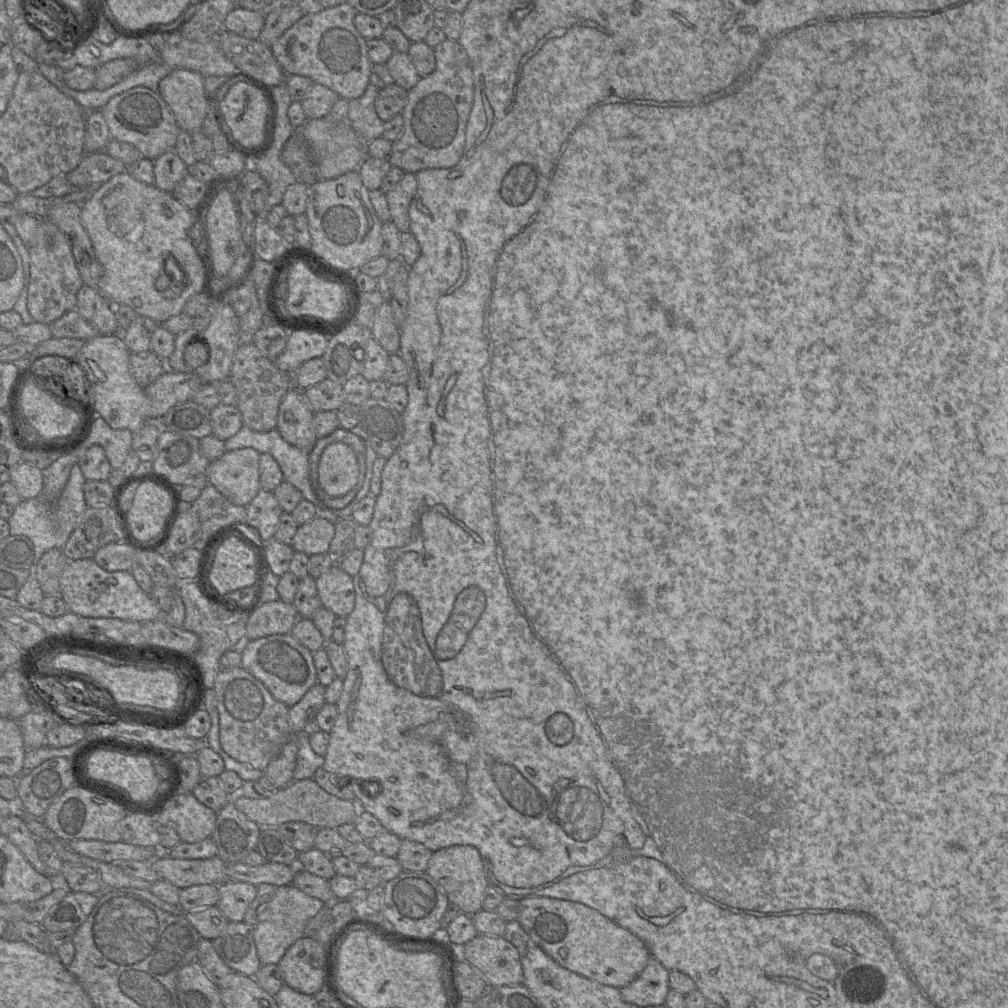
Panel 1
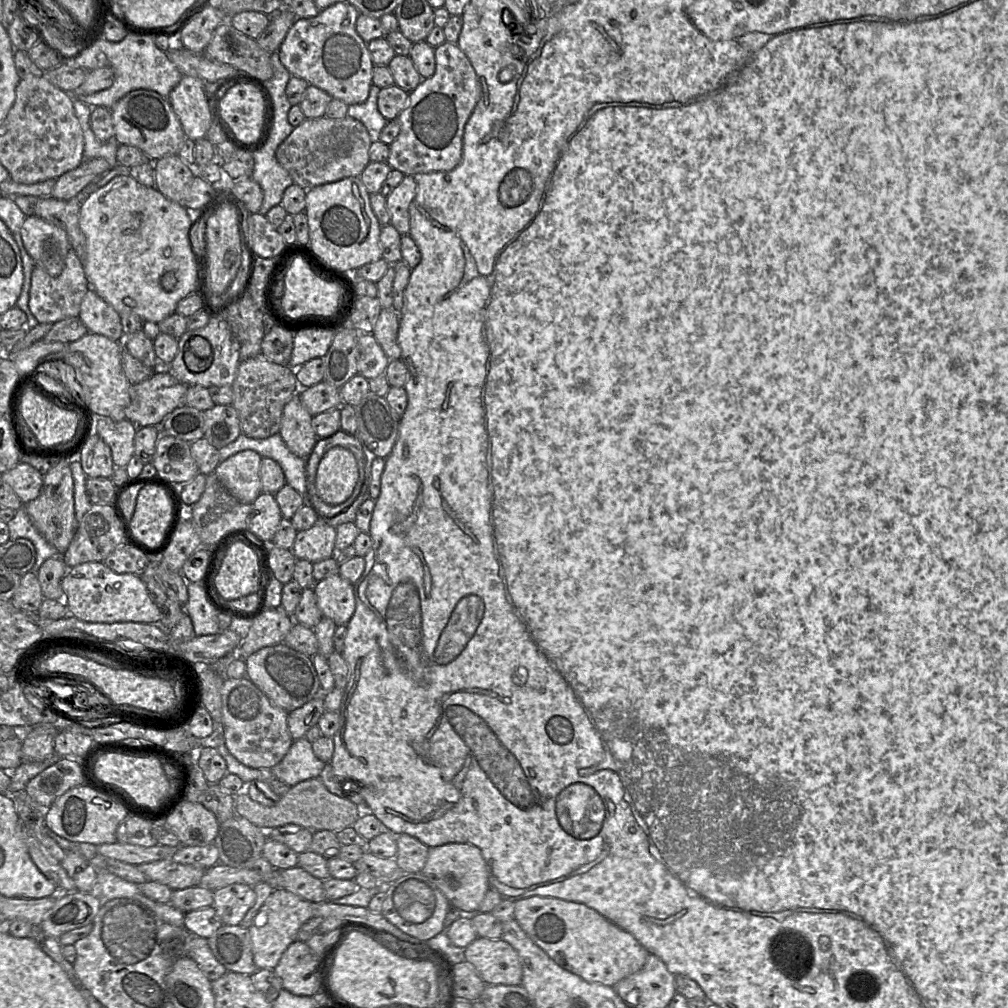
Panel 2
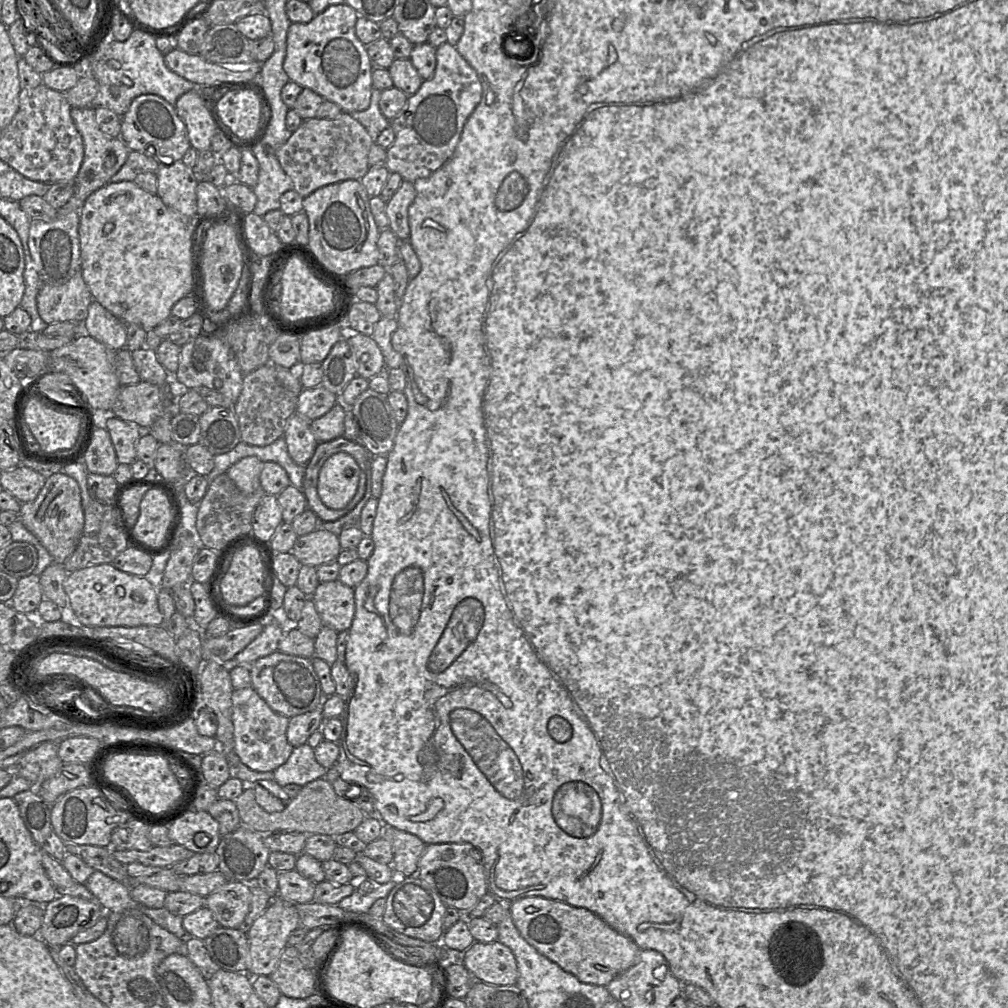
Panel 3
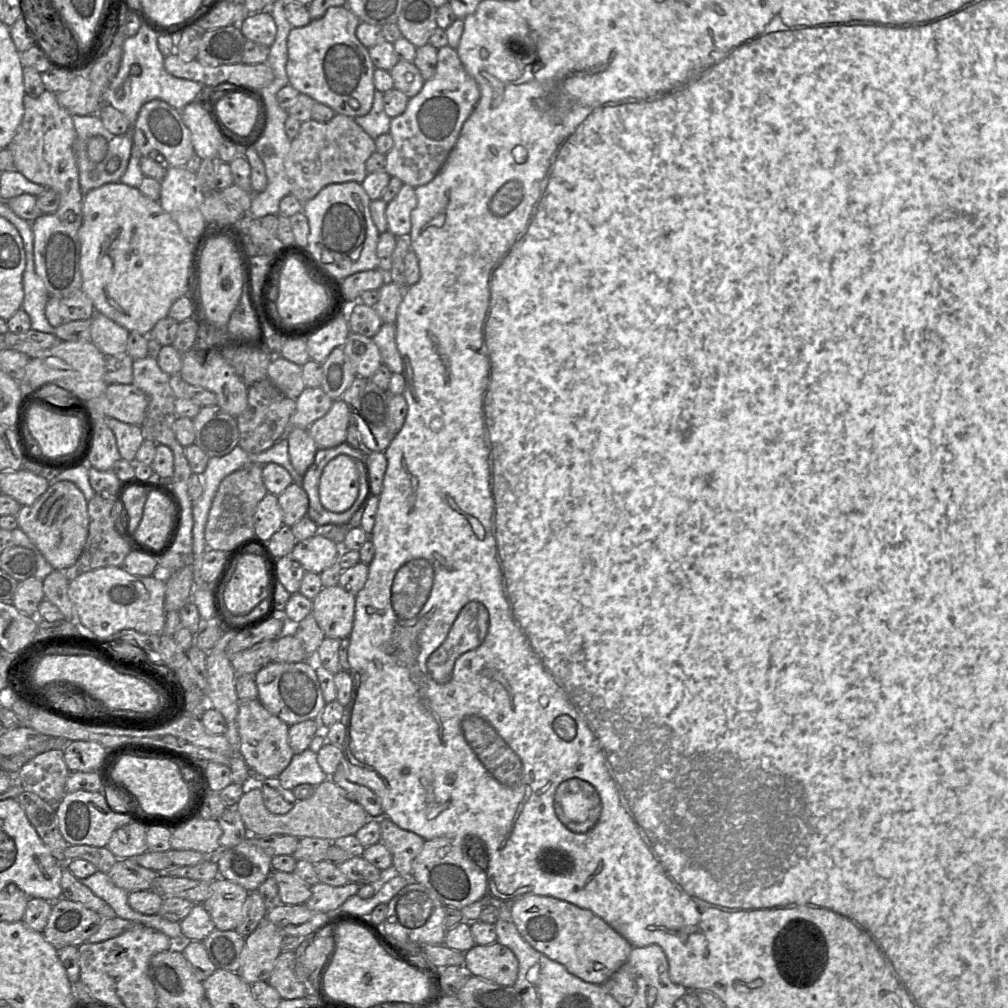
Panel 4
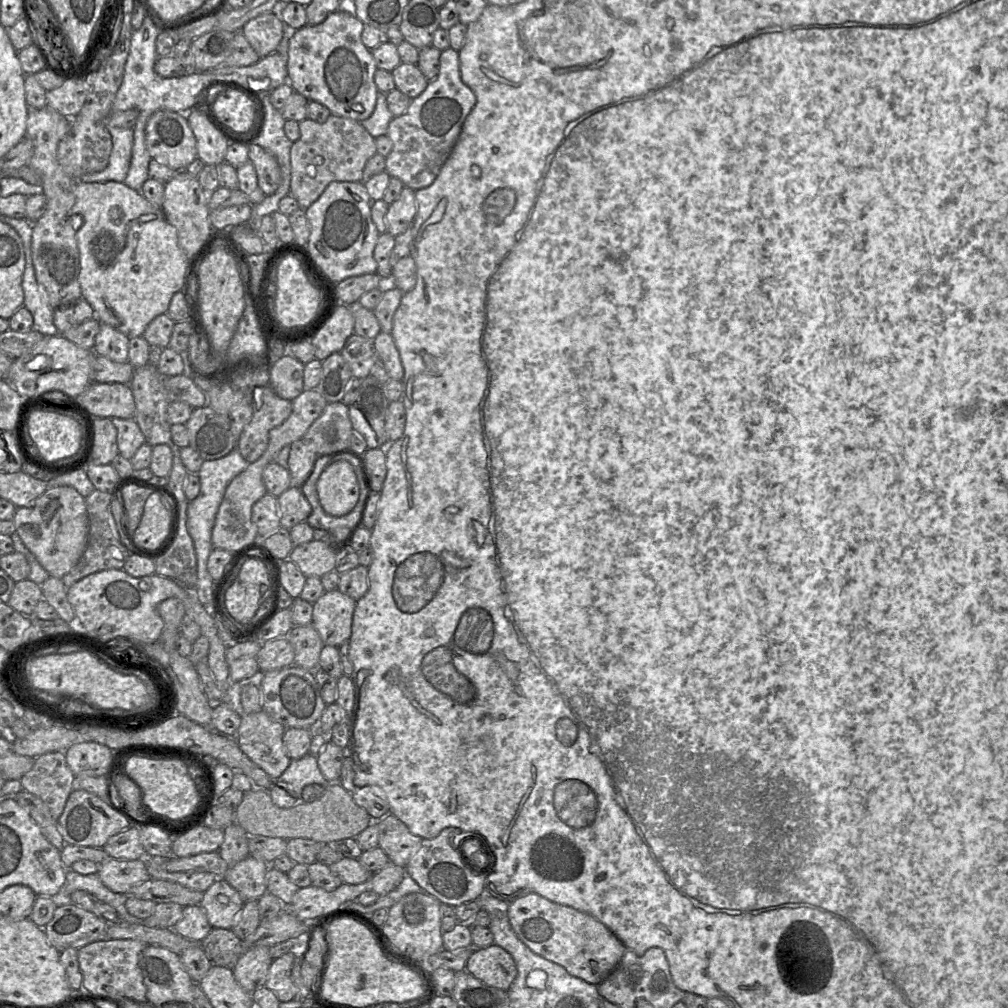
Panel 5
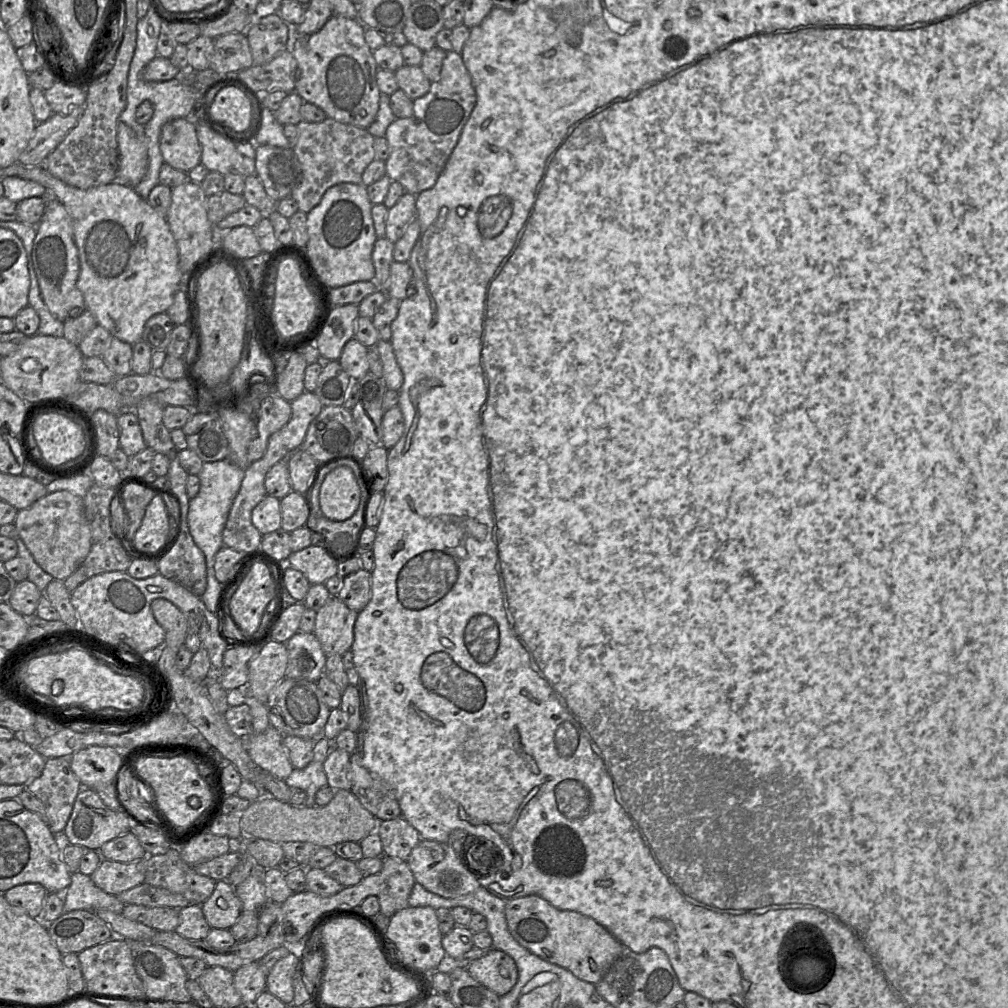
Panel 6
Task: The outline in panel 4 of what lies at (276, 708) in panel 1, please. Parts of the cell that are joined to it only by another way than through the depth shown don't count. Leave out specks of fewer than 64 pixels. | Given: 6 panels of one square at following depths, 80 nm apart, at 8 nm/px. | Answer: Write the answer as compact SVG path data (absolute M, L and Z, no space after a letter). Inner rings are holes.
M238 699L236 722L240 738L239 750L248 768L263 778L278 777L294 756L289 744L289 725L265 709L259 699Z

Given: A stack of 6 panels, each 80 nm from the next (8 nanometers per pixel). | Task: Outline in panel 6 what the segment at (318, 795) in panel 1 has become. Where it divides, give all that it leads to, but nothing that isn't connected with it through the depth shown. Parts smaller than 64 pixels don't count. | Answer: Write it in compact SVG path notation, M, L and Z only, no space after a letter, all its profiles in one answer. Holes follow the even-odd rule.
M336 790L333 799L325 806L292 806L270 795L263 795L240 814L243 834L280 844L311 842L320 847L334 848L347 841L360 842L376 831L378 820L365 809L350 790Z

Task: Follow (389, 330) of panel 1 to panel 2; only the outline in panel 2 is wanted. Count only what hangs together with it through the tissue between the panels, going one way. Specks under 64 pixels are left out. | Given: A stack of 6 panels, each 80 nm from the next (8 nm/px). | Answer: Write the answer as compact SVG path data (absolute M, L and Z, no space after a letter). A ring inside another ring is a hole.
M382 308L374 323L372 335L390 360L401 359L398 329L399 314L392 308Z

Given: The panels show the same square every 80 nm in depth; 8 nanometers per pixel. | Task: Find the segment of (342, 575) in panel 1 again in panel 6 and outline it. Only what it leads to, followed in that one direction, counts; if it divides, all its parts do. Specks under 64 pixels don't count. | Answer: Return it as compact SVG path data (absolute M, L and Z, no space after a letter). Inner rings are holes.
M331 596L316 612L314 635L327 655L344 655L354 640L358 612L348 608L337 596Z

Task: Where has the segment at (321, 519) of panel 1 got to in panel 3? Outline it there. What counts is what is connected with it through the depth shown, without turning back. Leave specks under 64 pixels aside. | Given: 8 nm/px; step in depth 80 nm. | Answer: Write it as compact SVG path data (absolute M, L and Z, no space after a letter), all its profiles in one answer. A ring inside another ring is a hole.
M319 526L306 535L298 536L291 553L302 565L318 567L336 561L341 550L339 537Z

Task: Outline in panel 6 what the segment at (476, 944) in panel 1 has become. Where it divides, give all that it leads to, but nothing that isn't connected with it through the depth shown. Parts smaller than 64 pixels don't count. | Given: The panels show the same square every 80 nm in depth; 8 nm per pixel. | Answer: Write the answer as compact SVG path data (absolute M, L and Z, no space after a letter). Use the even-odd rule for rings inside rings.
M495 948L474 960L467 970L476 981L500 997L510 992L518 981L518 968L514 959Z

